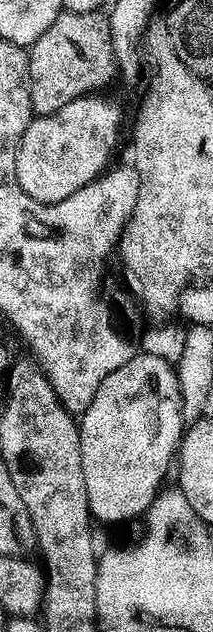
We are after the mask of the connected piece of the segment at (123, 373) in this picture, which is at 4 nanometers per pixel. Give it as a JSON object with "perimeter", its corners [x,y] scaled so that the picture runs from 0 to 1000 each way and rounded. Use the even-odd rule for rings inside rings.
{"perimeter":[[[634,559],[573,579],[545,579],[451,614],[432,639],[376,657],[376,728],[394,747],[423,809],[479,823],[592,823],[681,815],[779,761],[789,731],[822,725],[864,685],[836,587],[751,563]]]}

